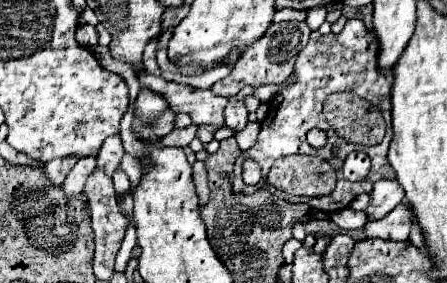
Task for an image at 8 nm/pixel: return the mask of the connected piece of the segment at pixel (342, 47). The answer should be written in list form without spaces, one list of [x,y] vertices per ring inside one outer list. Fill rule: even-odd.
[[[351,18],[347,20],[345,28],[339,34],[325,34],[321,36],[319,32],[311,32],[311,38],[307,42],[307,46],[301,50],[293,74],[291,74],[293,82],[283,82],[279,84],[279,90],[275,94],[275,98],[269,102],[269,112],[267,112],[267,120],[263,120],[261,124],[261,132],[259,138],[255,142],[255,146],[251,150],[245,150],[235,162],[235,180],[233,180],[233,190],[235,192],[255,192],[261,184],[267,182],[267,172],[273,166],[273,162],[281,156],[287,154],[304,154],[311,156],[321,156],[325,158],[329,164],[333,164],[333,168],[337,170],[337,174],[341,174],[341,164],[345,160],[345,156],[349,152],[355,150],[355,146],[347,144],[347,142],[330,142],[329,140],[339,140],[339,136],[327,124],[327,120],[323,120],[321,108],[323,102],[327,100],[329,94],[333,92],[355,92],[357,96],[361,96],[363,100],[371,102],[373,106],[379,106],[383,100],[387,100],[387,110],[383,110],[383,114],[387,114],[385,122],[387,122],[387,130],[391,130],[391,110],[389,110],[389,92],[391,92],[391,74],[387,72],[387,76],[379,76],[379,72],[375,72],[375,34],[371,30],[365,28],[365,24],[359,18]],[[311,128],[319,128],[325,130],[327,135],[327,146],[321,150],[313,150],[306,140],[306,135]],[[243,160],[255,160],[261,166],[261,182],[255,186],[247,186],[243,182]]]

